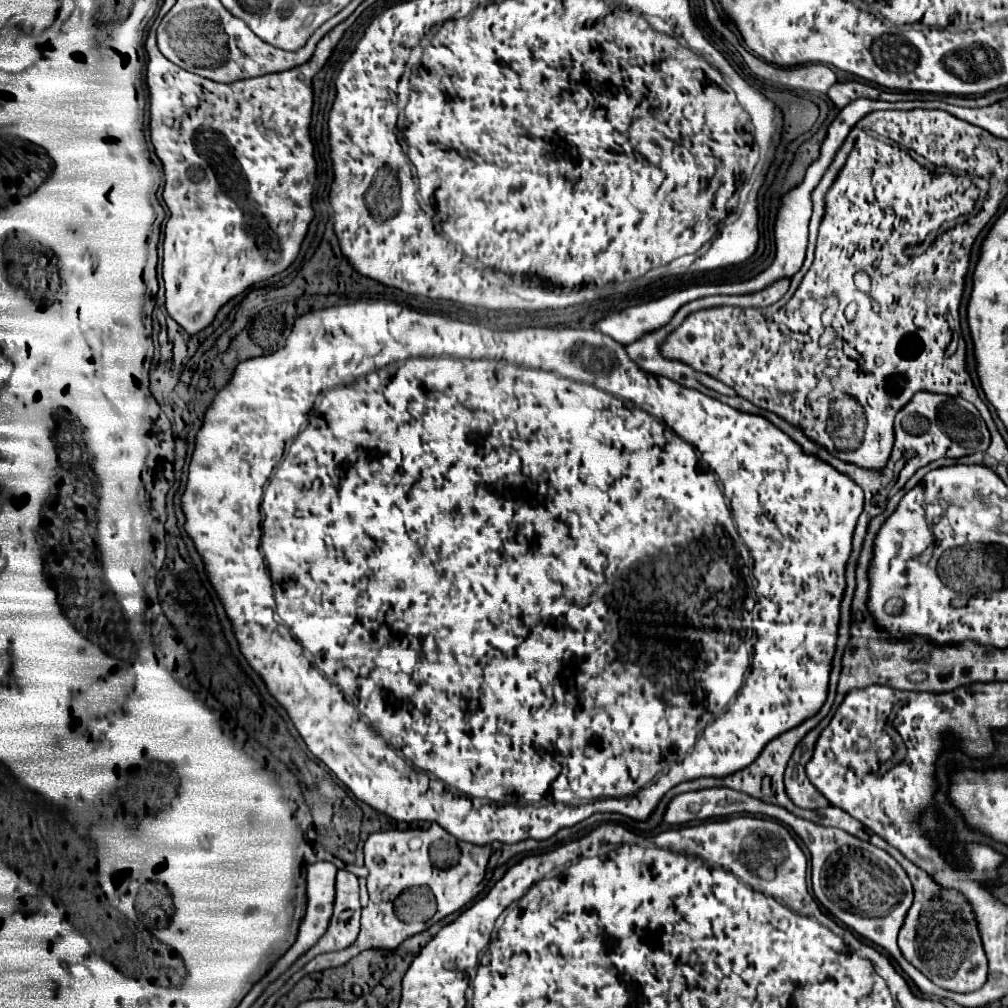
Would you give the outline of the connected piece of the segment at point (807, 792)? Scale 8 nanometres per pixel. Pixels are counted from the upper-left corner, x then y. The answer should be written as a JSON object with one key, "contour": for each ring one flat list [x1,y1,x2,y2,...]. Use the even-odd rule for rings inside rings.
{"contour":[[784,776,784,786,788,798,800,808,816,810,828,806,828,800,820,796,820,792,810,784,806,776]]}

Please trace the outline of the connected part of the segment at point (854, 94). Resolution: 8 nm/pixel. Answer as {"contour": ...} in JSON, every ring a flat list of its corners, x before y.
{"contour":[[836,82,830,90,828,90,830,100,838,106,844,108,846,104,850,104,852,100,858,98,872,98,872,100,888,100,888,102,898,102,898,100,928,100,928,94,914,94,914,92,884,92,884,90,876,90,874,86,862,84,862,82]]}

